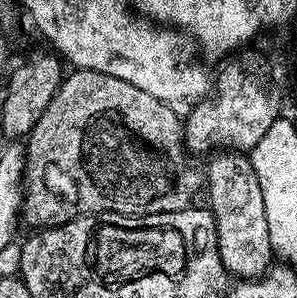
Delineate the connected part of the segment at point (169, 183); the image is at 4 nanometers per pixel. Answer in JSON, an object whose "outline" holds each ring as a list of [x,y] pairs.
{"outline":[[[72,70],[64,74],[59,88],[53,93],[53,101],[45,105],[45,113],[41,113],[41,121],[33,125],[30,135],[25,139],[25,194],[23,196],[23,209],[21,219],[31,229],[54,227],[61,223],[67,223],[70,219],[77,219],[81,215],[152,215],[153,213],[173,213],[185,211],[192,206],[195,194],[200,194],[205,183],[205,175],[194,163],[192,152],[188,151],[183,142],[184,120],[178,115],[176,108],[169,103],[163,103],[157,97],[145,93],[145,89],[137,89],[129,81],[121,81],[121,77],[109,77],[109,73],[97,73],[96,71]]]}

